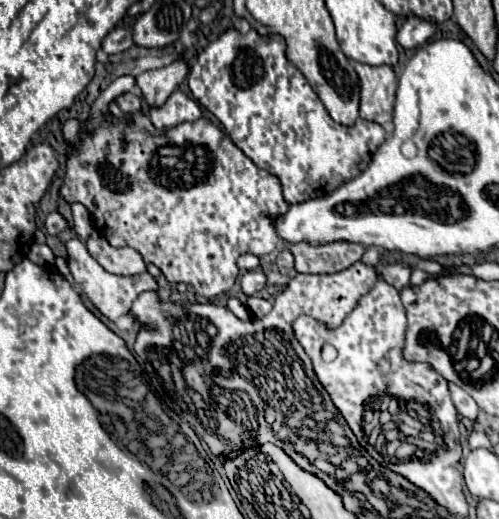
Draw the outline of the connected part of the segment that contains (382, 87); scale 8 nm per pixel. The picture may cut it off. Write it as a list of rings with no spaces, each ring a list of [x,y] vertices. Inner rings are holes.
[[[352,62],[360,78],[360,118],[384,126],[392,120],[396,76],[390,66],[368,66]]]

